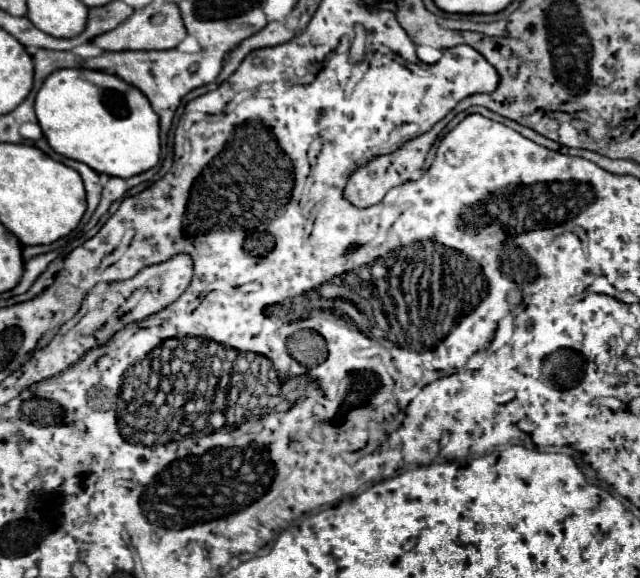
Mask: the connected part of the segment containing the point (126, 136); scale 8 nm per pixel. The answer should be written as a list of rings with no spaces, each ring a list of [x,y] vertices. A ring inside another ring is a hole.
[[[58,69],[36,95],[36,117],[50,147],[110,177],[134,177],[158,165],[160,127],[148,97],[116,75],[92,69]]]

